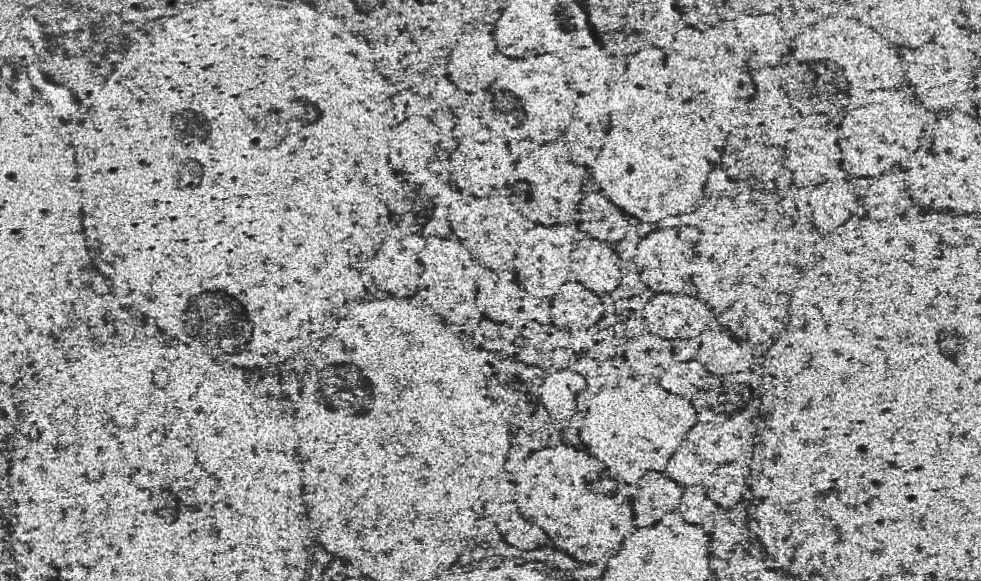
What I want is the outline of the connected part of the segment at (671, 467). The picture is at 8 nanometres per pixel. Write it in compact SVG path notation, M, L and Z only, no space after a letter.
M686 447L678 449L674 457L670 459L666 473L680 485L680 487L690 487L690 485L700 485L706 475L708 475L708 463L704 459L692 455Z

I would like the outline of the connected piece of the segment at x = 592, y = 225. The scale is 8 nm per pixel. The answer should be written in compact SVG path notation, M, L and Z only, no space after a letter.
M588 193L584 199L582 227L590 237L604 243L620 241L626 235L622 211L604 193Z

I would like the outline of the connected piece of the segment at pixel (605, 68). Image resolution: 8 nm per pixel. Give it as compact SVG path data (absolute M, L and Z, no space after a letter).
M598 45L579 47L568 57L570 85L576 93L592 93L612 77L612 55Z

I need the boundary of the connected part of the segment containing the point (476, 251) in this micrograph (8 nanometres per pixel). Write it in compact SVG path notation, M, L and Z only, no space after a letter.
M460 195L448 207L448 221L454 227L456 235L462 239L462 245L468 247L474 263L484 269L510 265L516 255L514 251L518 247L518 237L526 231L526 219L520 215L516 203L500 195L490 195L488 199Z

